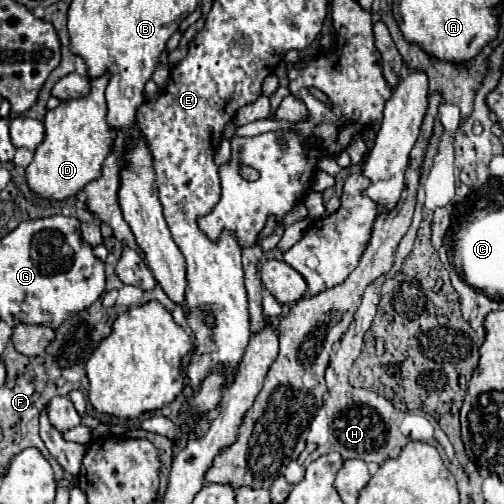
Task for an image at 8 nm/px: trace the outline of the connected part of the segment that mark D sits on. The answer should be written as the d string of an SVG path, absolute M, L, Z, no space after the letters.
M106 71L104 75L90 79L88 95L72 101L62 101L56 109L46 113L46 137L34 151L34 161L26 167L28 187L36 195L60 201L70 195L76 195L86 183L100 177L102 163L112 151L112 143L116 139L116 129L112 129L106 121L104 89L108 81L110 73Z

